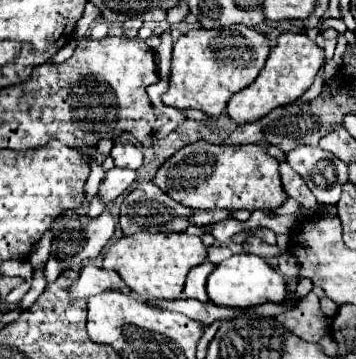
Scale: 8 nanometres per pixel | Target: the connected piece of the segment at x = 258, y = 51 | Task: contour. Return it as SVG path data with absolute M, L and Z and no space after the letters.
M231 25L227 29L193 29L187 35L179 37L173 45L173 65L169 89L161 97L165 105L177 109L199 109L207 115L219 115L225 111L227 101L239 89L245 89L255 81L263 63L267 59L271 45L269 39L247 27L247 25Z

